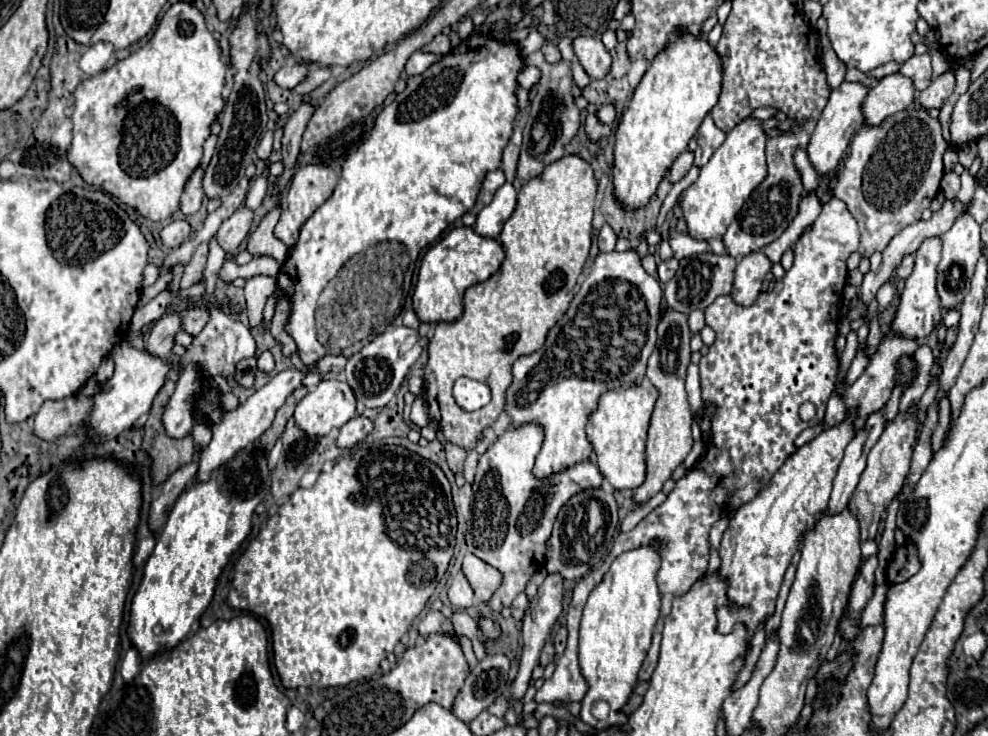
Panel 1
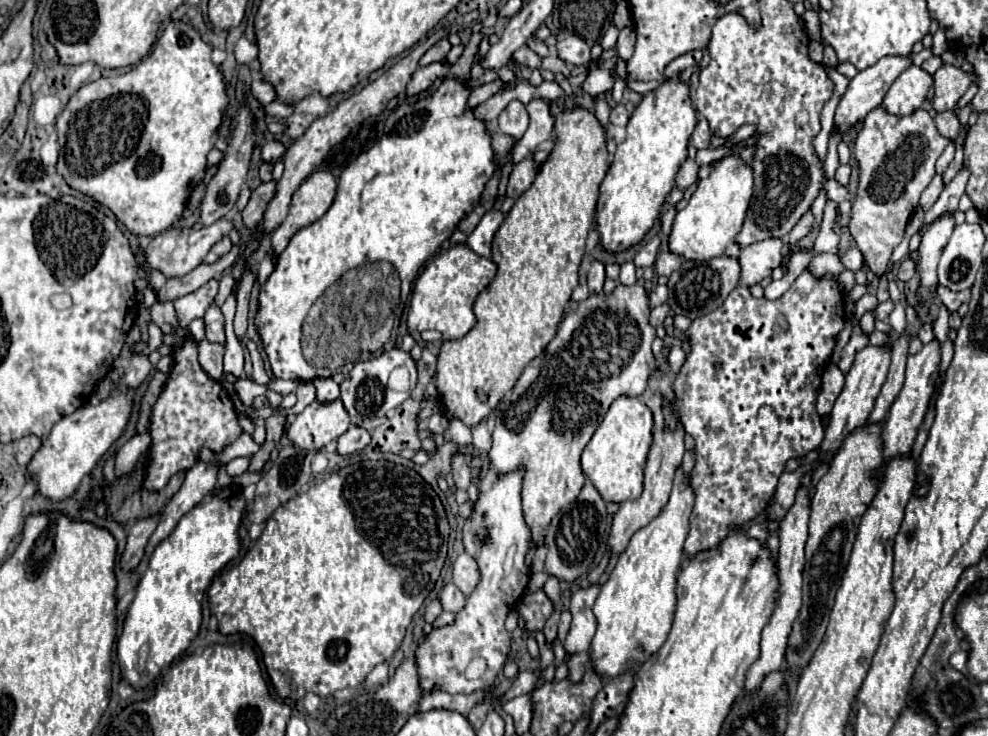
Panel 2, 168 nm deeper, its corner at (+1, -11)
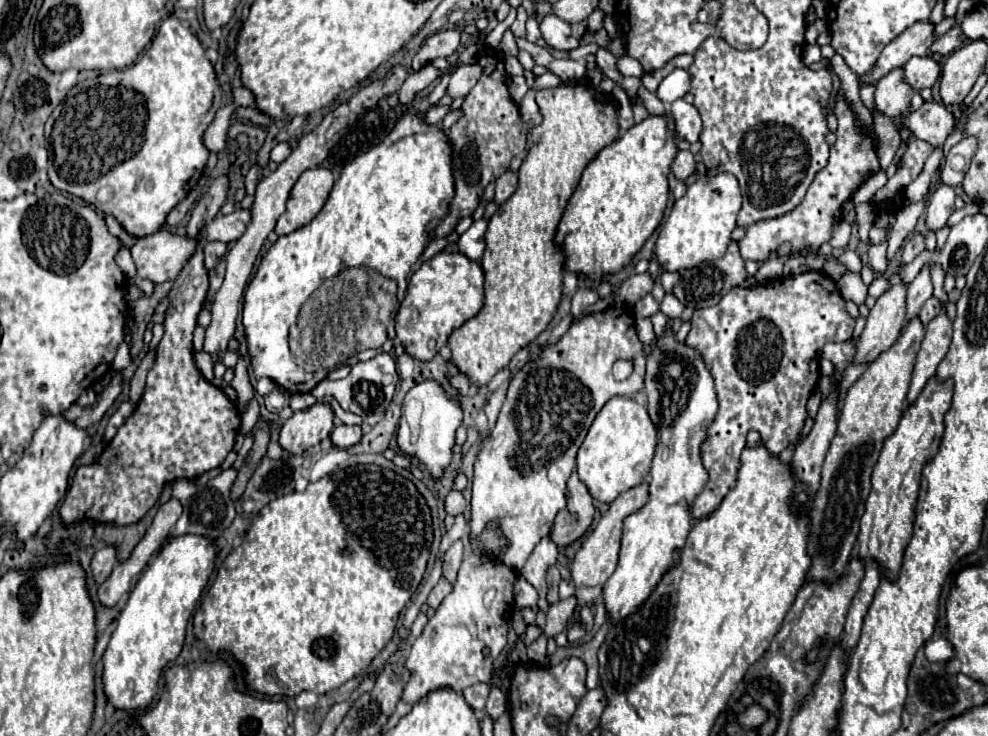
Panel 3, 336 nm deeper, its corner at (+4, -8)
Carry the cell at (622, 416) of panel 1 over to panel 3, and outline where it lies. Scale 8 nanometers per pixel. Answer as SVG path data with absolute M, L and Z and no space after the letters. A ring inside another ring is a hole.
M628 397L610 399L578 449L576 473L586 483L590 495L598 501L612 503L618 495L640 485L650 471L650 461L656 449L656 427L648 417L648 411Z

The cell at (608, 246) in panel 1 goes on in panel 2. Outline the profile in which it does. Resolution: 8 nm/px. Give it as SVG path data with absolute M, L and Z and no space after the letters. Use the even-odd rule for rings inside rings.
M593 262L591 264L591 270L589 270L589 276L587 276L587 286L589 286L589 294L597 294L601 292L603 288L603 282L605 282L605 266L601 262Z

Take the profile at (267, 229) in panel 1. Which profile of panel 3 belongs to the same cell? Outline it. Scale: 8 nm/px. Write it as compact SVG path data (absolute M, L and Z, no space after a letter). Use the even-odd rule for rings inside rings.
M236 339L230 341L228 351L234 351L236 357L238 357L238 363L236 363L236 367L234 367L234 379L232 379L230 387L240 395L240 397L238 397L238 407L240 407L240 409L246 409L246 401L248 401L250 397L254 397L254 387L252 387L252 383L250 383L250 379L248 379L248 363L246 363L246 359L244 359L244 355L242 355L242 351L240 351L240 343L238 343Z

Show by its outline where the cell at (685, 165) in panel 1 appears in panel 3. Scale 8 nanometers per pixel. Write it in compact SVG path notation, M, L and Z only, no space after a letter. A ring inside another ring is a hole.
M678 151L674 163L672 163L672 173L676 179L680 181L686 181L692 173L696 171L696 161L692 157L690 151Z

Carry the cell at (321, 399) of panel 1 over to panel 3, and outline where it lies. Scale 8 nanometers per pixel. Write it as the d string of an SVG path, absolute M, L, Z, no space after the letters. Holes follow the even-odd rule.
M316 403L296 411L280 429L280 445L294 455L318 445L334 429L334 411L328 403Z

